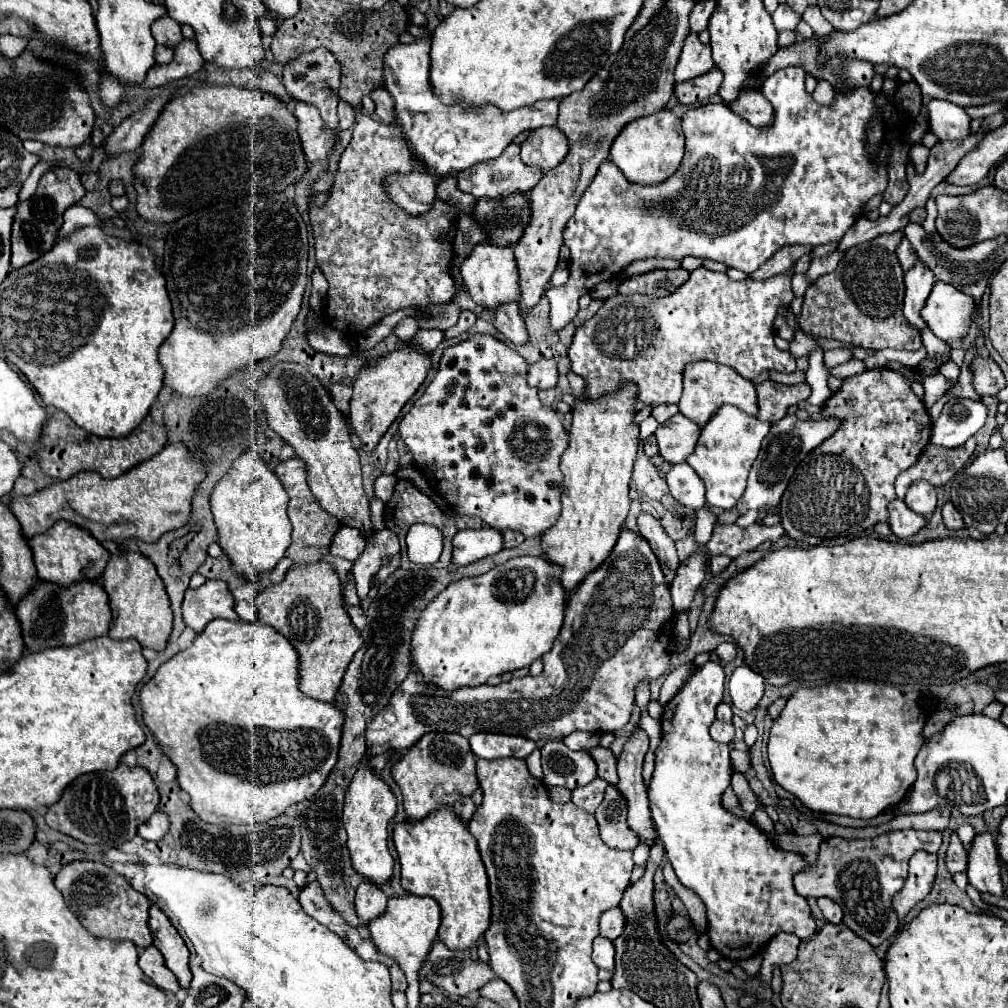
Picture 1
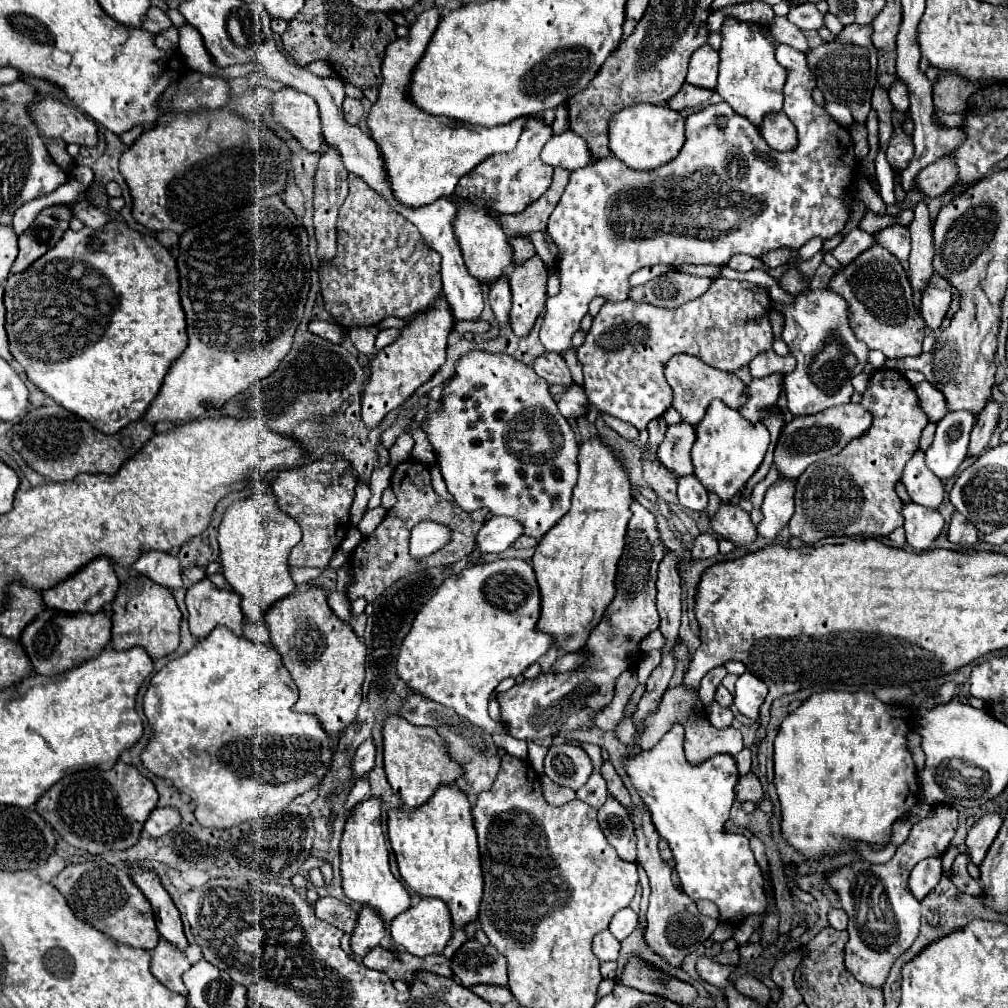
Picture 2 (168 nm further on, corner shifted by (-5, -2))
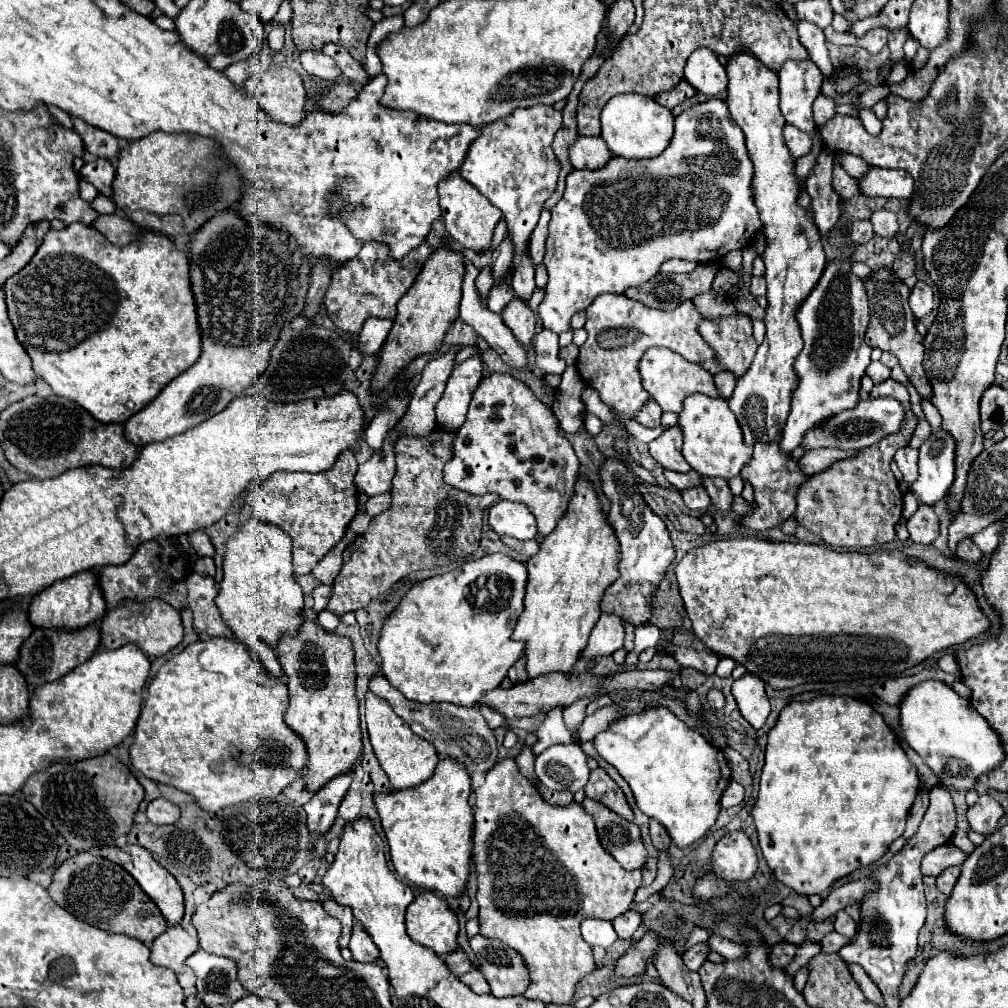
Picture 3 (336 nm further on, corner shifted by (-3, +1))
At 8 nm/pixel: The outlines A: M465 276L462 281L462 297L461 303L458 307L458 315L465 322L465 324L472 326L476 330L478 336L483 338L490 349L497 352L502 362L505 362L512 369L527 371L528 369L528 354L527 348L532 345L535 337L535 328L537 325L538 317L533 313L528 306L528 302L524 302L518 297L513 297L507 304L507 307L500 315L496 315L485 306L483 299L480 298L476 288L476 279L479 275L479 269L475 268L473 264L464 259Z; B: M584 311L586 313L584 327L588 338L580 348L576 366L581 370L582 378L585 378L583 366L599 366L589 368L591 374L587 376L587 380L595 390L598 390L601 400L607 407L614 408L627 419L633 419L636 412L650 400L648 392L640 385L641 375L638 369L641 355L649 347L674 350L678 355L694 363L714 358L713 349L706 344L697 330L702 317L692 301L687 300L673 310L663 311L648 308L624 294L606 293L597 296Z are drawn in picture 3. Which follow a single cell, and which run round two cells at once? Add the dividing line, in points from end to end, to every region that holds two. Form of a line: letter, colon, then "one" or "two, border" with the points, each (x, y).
A: two, border (500, 315), (503, 323), (525, 349)
B: one

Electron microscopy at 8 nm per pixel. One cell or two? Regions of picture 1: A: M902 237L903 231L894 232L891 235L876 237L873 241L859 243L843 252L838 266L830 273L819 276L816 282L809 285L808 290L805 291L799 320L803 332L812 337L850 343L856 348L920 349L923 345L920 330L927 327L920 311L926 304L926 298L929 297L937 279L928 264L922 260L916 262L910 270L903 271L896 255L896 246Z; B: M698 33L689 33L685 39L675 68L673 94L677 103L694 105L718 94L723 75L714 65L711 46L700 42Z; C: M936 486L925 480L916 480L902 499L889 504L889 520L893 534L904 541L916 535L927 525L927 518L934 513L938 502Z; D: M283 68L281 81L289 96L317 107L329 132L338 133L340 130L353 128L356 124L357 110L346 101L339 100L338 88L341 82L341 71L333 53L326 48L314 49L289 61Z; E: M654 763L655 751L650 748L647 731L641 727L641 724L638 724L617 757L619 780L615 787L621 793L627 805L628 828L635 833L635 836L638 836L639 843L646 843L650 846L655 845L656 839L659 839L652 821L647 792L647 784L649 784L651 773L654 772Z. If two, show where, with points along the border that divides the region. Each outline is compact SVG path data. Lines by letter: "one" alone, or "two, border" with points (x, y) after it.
A: two, border (904, 271), (902, 277), (904, 285), (902, 314), (919, 330)
B: two, border (714, 66), (699, 76), (676, 84)
C: two, border (904, 500), (915, 512), (920, 512), (927, 517)
D: two, border (339, 100), (336, 106), (339, 130)
E: two, border (649, 747), (643, 756), (641, 773), (646, 784)

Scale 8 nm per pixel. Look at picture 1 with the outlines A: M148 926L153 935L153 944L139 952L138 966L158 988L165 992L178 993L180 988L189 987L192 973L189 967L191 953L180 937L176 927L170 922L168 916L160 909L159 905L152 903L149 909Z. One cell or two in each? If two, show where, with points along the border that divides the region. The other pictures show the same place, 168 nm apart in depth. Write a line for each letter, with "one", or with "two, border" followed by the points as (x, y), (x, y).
A: two, border (153, 943), (163, 957), (165, 966), (175, 976), (180, 987)

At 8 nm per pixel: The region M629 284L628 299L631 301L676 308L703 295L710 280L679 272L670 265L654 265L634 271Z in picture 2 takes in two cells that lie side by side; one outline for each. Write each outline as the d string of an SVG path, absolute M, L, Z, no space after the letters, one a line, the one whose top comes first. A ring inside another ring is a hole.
M654 265L642 268L642 270L634 271L634 274L630 275L629 284L630 288L638 287L651 281L651 279L667 273L668 271L674 270L670 265Z
M674 269L658 275L643 285L630 288L628 299L656 307L676 308L703 295L710 285L707 277L699 277Z

